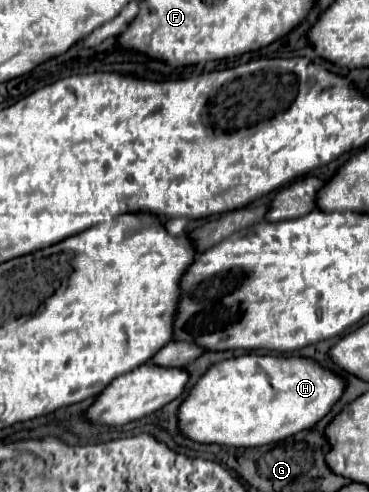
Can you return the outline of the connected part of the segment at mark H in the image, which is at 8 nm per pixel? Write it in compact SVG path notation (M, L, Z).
M246 353L214 363L178 407L178 429L202 445L260 447L320 421L344 393L344 379L312 359Z

